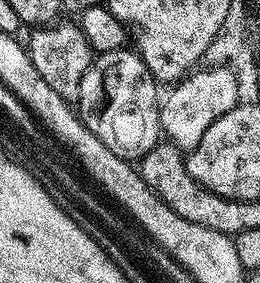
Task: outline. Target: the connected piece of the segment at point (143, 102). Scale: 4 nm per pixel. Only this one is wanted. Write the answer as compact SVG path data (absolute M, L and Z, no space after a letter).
M130 47L114 48L108 52L98 53L92 59L89 70L85 70L85 78L81 78L81 94L77 101L79 117L123 160L138 162L142 160L149 150L153 150L155 144L160 143L161 129L159 127L159 105L161 103L161 88L153 78L153 74L145 66L145 62L139 53Z

